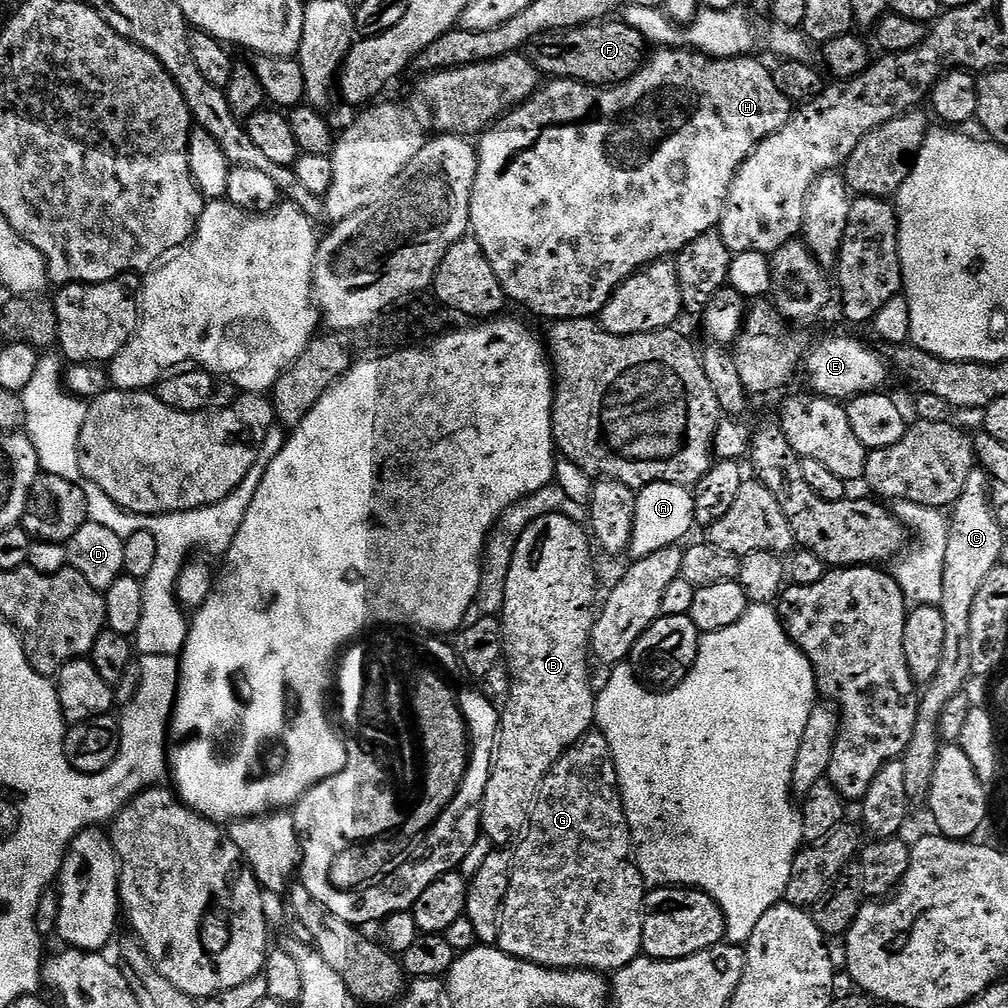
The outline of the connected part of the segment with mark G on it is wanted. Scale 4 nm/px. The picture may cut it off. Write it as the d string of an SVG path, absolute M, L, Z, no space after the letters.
M599 730L587 732L572 748L568 748L554 762L554 766L546 774L536 795L532 809L532 819L528 821L527 829L515 845L515 860L512 877L509 880L509 892L506 894L504 908L500 916L500 938L498 946L506 954L517 956L519 960L529 960L547 968L591 968L601 974L615 973L616 969L624 968L631 960L641 955L644 943L644 901L646 899L646 881L640 873L640 865L634 859L634 845L631 841L632 831L624 813L624 803L620 797L620 783L614 766L614 758L610 750L610 742Z

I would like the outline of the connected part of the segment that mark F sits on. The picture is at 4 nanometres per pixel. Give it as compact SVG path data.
M608 18L603 22L583 24L581 28L568 28L564 32L543 32L526 45L526 55L545 77L557 80L579 80L581 84L611 86L626 82L638 71L646 59L646 41L638 30L624 23L620 18Z

